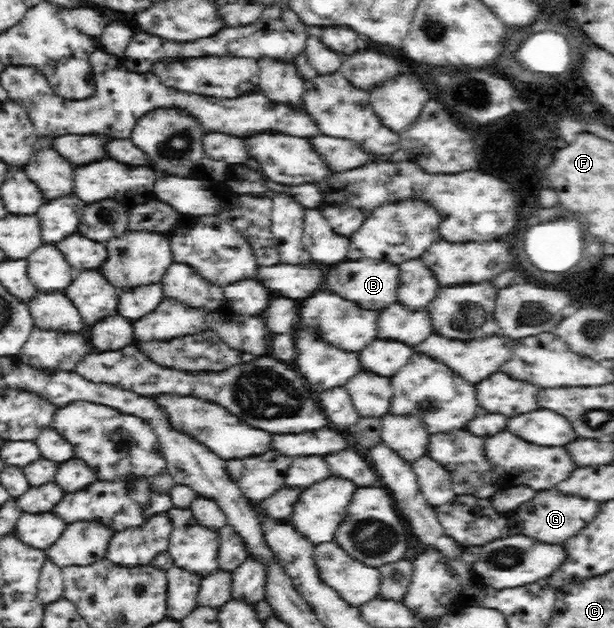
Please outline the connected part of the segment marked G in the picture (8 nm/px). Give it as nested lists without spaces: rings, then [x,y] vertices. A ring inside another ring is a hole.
[[[539,490],[537,495],[532,500],[521,504],[517,509],[509,512],[513,530],[520,534],[530,536],[541,542],[549,542],[551,544],[564,544],[573,536],[577,536],[580,530],[587,526],[597,515],[597,504],[595,500],[587,500],[578,494],[573,496],[563,496],[559,490]]]

